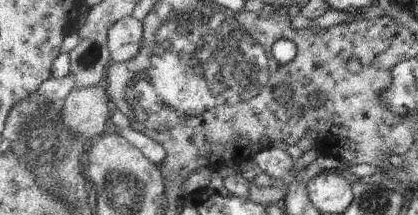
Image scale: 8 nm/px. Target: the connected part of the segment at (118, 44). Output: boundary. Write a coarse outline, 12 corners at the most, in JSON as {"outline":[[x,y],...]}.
{"outline":[[134,16],[108,33],[115,63],[137,58],[144,23]]}

